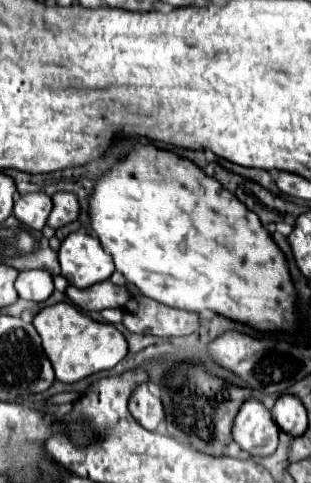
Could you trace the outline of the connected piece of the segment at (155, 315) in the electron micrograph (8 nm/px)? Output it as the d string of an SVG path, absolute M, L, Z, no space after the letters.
M133 295L123 307L123 325L131 333L157 335L157 337L181 337L199 329L199 313L165 307L149 297Z

